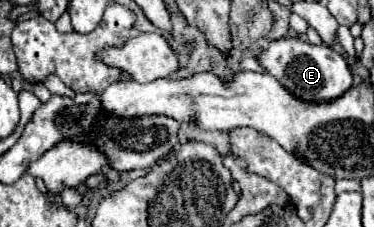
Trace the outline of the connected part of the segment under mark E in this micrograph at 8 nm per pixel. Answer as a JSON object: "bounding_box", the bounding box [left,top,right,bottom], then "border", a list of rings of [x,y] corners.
{"bounding_box":[257,37,353,103],"border":[[[281,37],[269,41],[269,45],[257,55],[259,65],[273,75],[285,89],[295,97],[309,103],[327,103],[345,95],[353,85],[353,75],[343,55],[333,51],[329,45],[311,45],[301,37]]]}

